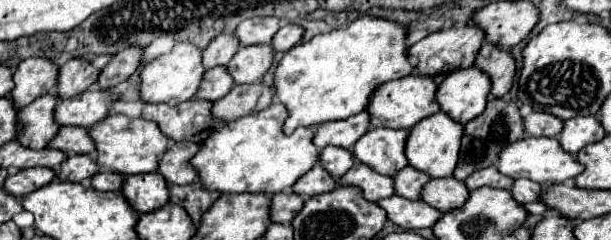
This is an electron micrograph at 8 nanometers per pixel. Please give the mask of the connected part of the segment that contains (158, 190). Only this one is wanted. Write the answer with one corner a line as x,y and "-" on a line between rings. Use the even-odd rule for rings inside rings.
161,173
129,175
125,179
123,193
139,213
157,211
169,203
169,183

